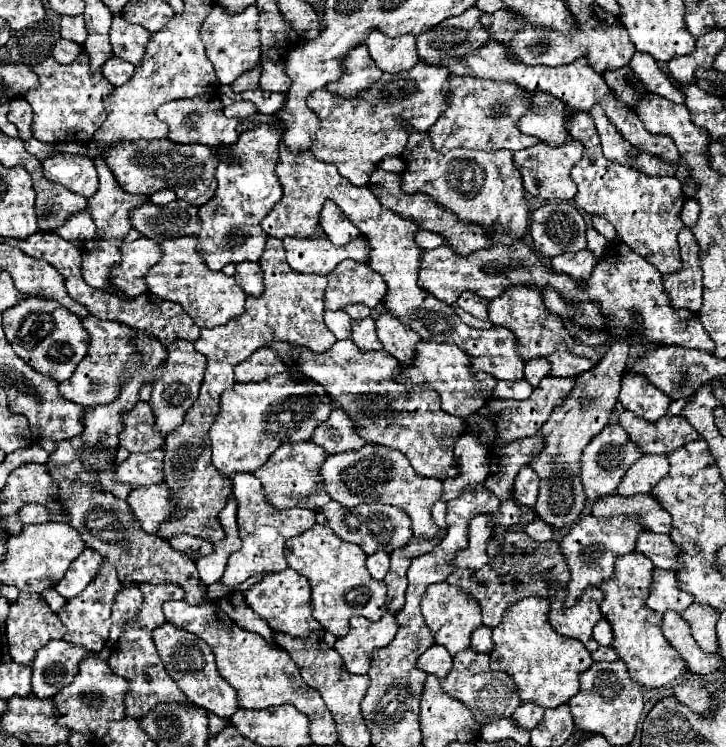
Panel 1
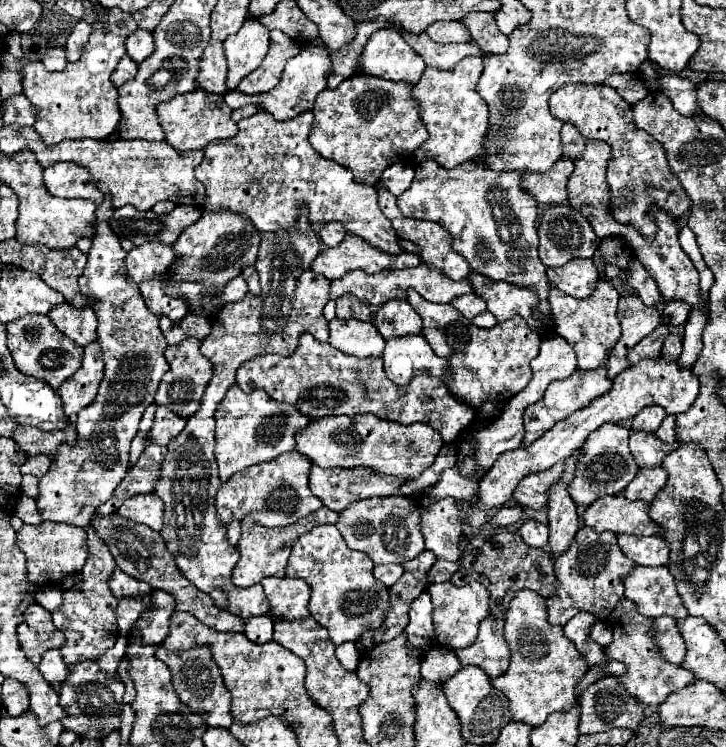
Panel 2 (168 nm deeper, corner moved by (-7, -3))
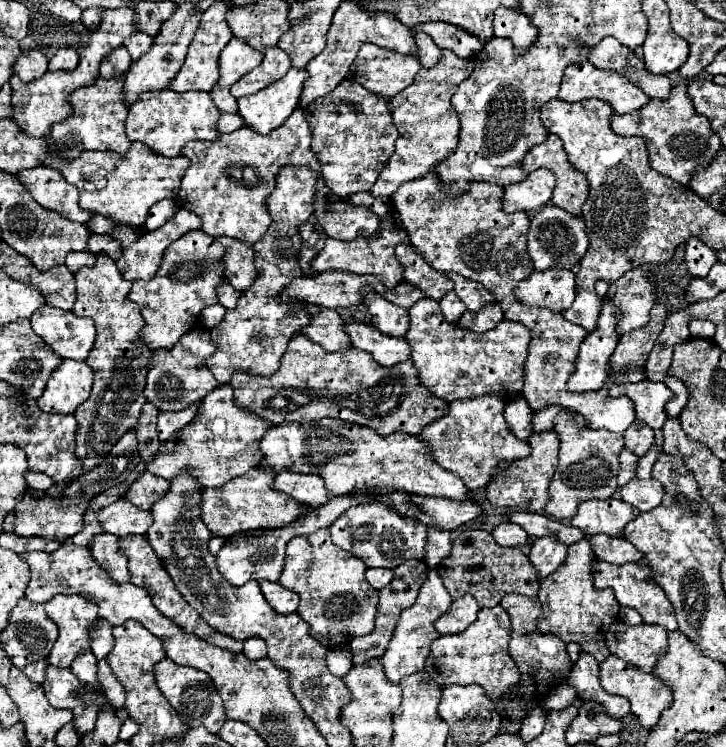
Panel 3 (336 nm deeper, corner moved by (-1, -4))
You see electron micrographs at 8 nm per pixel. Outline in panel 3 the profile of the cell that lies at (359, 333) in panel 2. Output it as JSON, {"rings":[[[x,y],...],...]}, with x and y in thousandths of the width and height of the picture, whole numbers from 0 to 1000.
{"rings":[[[442,414],[439,419],[431,419],[426,435],[417,438],[412,446],[423,448],[431,459],[439,459],[450,470],[467,470],[483,465],[483,456],[472,443],[472,427],[467,424],[464,416],[456,414]]]}

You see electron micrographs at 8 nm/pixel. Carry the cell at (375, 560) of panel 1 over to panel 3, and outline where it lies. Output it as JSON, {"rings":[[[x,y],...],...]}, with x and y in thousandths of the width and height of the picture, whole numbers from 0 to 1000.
{"rings":[[[506,762],[506,778],[514,788],[528,788],[541,778],[541,764],[539,762]]]}

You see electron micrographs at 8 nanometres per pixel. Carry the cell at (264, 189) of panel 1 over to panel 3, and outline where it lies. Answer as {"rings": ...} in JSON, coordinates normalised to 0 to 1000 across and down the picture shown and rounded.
{"rings":[[[260,309],[230,331],[222,357],[208,376],[186,376],[175,400],[189,406],[200,438],[191,454],[208,467],[238,467],[269,432],[280,411],[299,406],[296,379],[307,373],[307,328],[280,309]]]}

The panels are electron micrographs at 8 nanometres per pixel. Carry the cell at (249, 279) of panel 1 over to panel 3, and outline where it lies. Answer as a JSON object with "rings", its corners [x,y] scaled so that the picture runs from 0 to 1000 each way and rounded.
{"rings":[[[304,317],[302,320],[310,331],[310,341],[307,341],[307,368],[310,373],[329,390],[340,390],[348,376],[354,373],[357,363],[351,357],[351,336],[348,328],[335,325],[329,320],[321,317]]]}

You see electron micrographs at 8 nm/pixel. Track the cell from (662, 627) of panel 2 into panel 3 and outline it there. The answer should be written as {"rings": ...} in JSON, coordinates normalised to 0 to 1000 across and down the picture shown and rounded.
{"rings":[[[844,831],[836,850],[836,866],[853,882],[861,882],[869,893],[897,901],[908,877],[920,863],[920,845],[910,837],[861,837]]]}

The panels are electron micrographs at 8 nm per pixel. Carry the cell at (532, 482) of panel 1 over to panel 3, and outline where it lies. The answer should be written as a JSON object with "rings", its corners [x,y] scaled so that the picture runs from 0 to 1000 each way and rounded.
{"rings":[[[745,577],[745,580],[734,580],[729,585],[729,596],[731,596],[731,609],[704,617],[698,628],[693,628],[687,636],[682,636],[676,641],[676,647],[671,649],[668,660],[676,676],[682,679],[698,679],[698,681],[715,681],[715,684],[748,684],[748,679],[753,676],[753,652],[759,647],[759,636],[764,631],[764,620],[767,620],[767,606],[770,606],[770,585],[764,582],[764,577]]]}

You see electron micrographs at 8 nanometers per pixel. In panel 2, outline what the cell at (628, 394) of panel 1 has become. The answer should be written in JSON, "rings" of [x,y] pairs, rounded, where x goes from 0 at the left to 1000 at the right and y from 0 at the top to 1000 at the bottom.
{"rings":[[[899,541],[899,544],[888,544],[888,546],[872,560],[869,573],[875,573],[875,576],[902,578],[902,576],[910,570],[910,565],[913,565],[916,557],[919,557],[919,554],[916,554],[916,549],[913,549],[910,544],[905,544],[905,541]]]}

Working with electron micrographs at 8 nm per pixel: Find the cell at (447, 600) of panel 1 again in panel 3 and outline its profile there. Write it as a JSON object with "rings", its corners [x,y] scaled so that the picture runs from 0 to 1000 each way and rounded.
{"rings":[[[638,797],[635,802],[627,802],[624,810],[616,815],[616,821],[599,831],[599,842],[607,845],[607,850],[627,850],[640,845],[643,837],[649,837],[657,829],[660,810],[652,797]]]}

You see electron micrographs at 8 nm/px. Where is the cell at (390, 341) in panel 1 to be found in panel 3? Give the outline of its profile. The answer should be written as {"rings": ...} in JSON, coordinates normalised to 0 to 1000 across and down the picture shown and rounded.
{"rings":[[[500,384],[500,408],[514,424],[514,438],[539,451],[558,451],[563,438],[563,416],[547,411],[517,392],[511,384]]]}

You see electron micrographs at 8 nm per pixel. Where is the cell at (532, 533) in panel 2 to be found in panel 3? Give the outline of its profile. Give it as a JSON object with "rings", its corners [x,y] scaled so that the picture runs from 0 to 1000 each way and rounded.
{"rings":[[[687,700],[679,708],[679,722],[690,730],[690,732],[718,732],[726,730],[729,716],[709,700]]]}

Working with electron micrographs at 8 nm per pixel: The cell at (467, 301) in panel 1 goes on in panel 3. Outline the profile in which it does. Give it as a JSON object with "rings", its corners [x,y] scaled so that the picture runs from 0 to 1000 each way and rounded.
{"rings":[[[618,390],[616,398],[610,398],[610,403],[607,403],[607,416],[610,416],[610,424],[616,427],[616,432],[629,432],[640,414],[643,411],[638,411],[638,403],[624,390]]]}

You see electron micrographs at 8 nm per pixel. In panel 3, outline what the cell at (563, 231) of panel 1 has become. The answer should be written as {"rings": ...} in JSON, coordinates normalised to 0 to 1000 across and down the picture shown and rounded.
{"rings":[[[753,272],[734,293],[729,304],[729,325],[726,325],[726,339],[734,349],[734,357],[740,363],[753,363],[759,357],[770,360],[789,360],[798,347],[809,336],[809,312],[806,312],[806,299],[800,290],[787,288],[762,272]]]}

